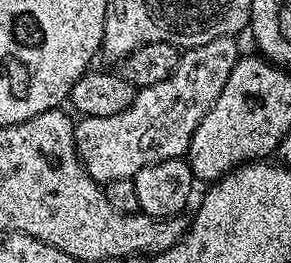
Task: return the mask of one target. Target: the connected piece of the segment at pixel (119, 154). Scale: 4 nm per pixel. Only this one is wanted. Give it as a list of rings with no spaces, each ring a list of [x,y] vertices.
[[[219,37],[210,39],[210,43],[202,43],[202,47],[185,49],[180,54],[178,67],[162,83],[154,83],[150,87],[140,89],[135,99],[126,107],[126,111],[118,111],[118,115],[109,117],[85,117],[75,122],[76,154],[84,169],[95,181],[107,183],[118,179],[131,179],[142,167],[150,167],[154,163],[175,161],[183,158],[190,147],[190,139],[202,123],[206,111],[214,107],[214,99],[222,95],[222,87],[226,87],[226,79],[230,79],[230,71],[234,71],[242,50],[236,46],[236,37]]]

